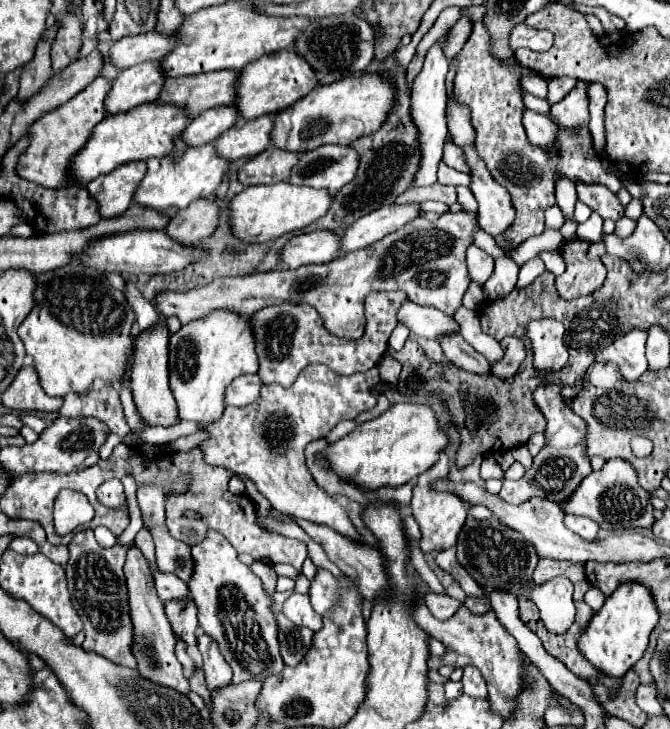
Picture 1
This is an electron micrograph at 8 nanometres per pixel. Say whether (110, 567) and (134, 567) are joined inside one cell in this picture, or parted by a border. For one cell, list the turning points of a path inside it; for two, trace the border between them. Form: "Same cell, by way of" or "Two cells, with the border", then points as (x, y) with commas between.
Two cells, with the border (132, 545), (128, 549), (123, 566), (129, 595), (129, 616), (131, 616), (133, 623), (132, 647)

